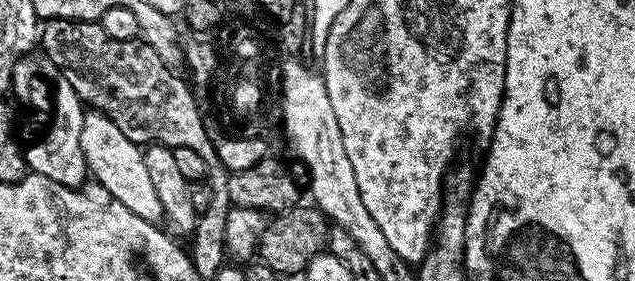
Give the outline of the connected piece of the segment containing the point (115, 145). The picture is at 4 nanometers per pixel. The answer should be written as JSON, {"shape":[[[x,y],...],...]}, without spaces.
{"shape":[[[97,112],[87,113],[83,117],[78,143],[86,157],[89,173],[97,185],[108,188],[108,192],[112,192],[112,196],[116,196],[116,200],[128,208],[128,212],[140,216],[146,222],[158,224],[163,221],[160,196],[156,196],[156,188],[152,188],[139,143],[128,140],[128,136],[124,136],[124,132],[120,132],[112,120]]]}

